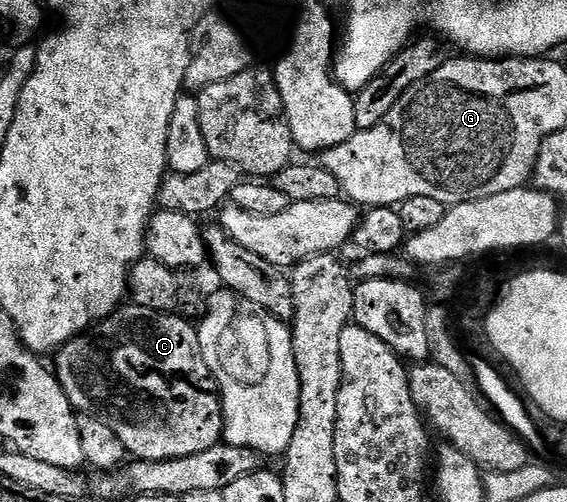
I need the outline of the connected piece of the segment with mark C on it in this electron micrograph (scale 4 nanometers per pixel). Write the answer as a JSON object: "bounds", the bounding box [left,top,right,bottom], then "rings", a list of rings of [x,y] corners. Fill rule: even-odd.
{"bounds":[53,302,223,460],"rings":[[[130,302],[124,303],[116,308],[114,312],[109,313],[105,319],[94,325],[93,330],[88,331],[86,334],[77,335],[68,344],[63,345],[62,348],[58,349],[55,358],[55,364],[53,363],[54,371],[58,375],[61,386],[66,390],[72,406],[76,410],[98,410],[102,413],[111,427],[114,428],[117,438],[121,438],[121,442],[132,457],[140,460],[185,458],[189,454],[201,454],[203,447],[208,448],[220,443],[223,439],[223,401],[219,398],[215,375],[211,373],[203,357],[196,325],[194,323],[191,325],[189,321],[182,320],[179,314],[149,310],[145,306],[137,306]]]}

